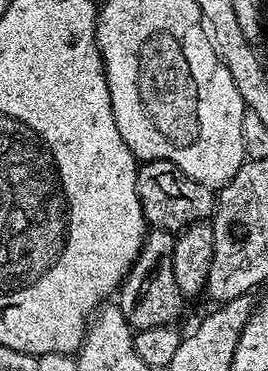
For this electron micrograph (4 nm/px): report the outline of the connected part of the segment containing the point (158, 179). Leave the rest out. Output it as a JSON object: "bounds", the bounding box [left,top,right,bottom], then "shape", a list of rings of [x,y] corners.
{"bounds":[135,162,217,232],"shape":[[[143,162],[138,167],[139,175],[135,181],[137,196],[141,200],[143,216],[157,230],[178,232],[186,226],[207,222],[215,213],[217,194],[214,189],[181,172],[171,162]]]}

